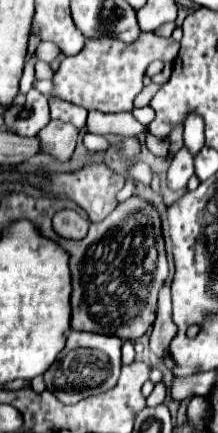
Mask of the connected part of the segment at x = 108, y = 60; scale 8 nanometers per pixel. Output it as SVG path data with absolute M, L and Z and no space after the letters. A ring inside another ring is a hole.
M140 33L134 43L116 41L114 37L86 39L84 49L78 55L66 57L60 69L54 73L54 97L82 105L84 109L98 109L102 113L132 111L132 101L142 91L142 77L154 59L172 59L172 53L178 55L180 43L172 37L164 39L156 33Z

